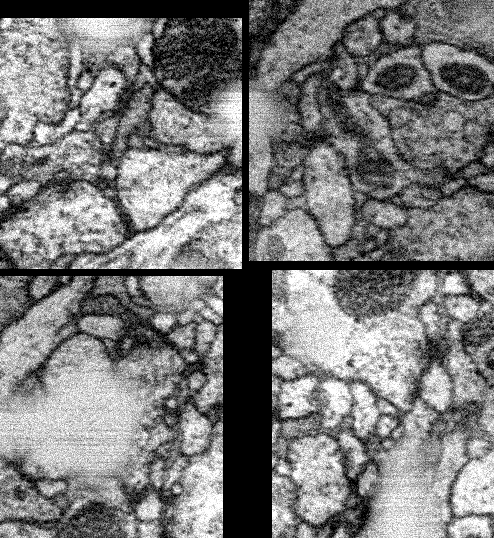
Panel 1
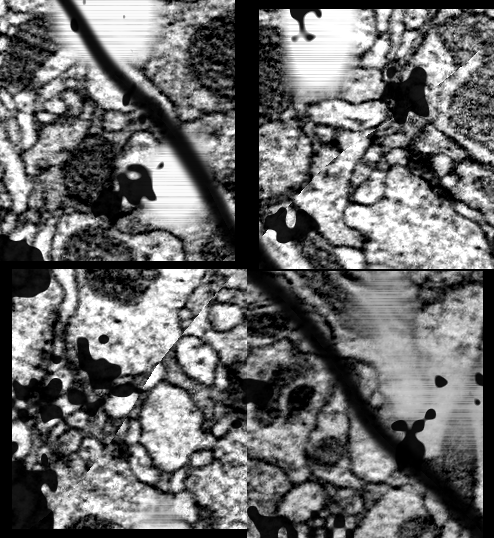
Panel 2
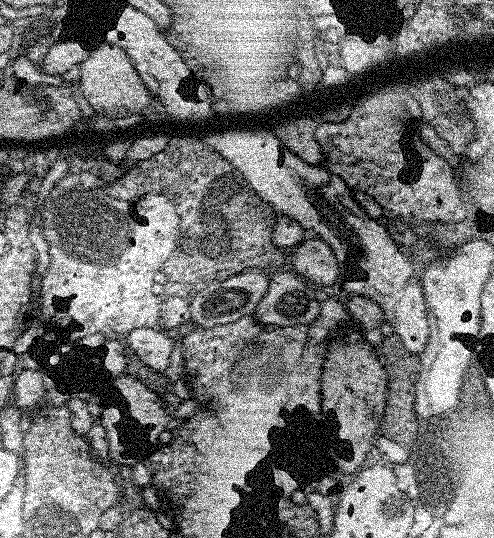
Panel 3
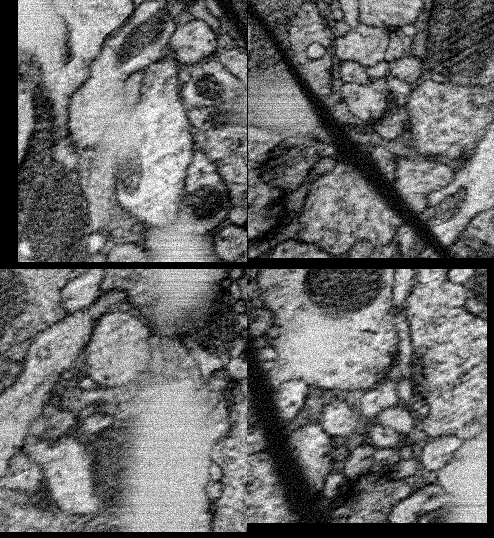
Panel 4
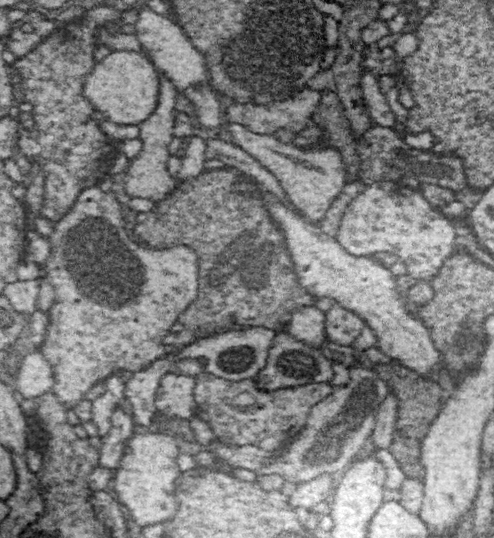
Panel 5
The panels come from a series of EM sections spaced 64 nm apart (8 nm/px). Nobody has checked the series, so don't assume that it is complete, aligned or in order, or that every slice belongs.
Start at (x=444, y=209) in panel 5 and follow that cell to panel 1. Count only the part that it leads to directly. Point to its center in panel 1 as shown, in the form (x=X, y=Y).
(x=0, y=204)

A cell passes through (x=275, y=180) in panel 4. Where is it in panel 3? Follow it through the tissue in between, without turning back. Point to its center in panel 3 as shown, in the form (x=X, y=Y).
(x=442, y=107)

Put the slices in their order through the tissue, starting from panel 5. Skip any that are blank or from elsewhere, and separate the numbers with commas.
5, 1, 3, 2, 4

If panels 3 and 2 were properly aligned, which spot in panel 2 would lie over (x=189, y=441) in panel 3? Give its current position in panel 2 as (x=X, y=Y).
(x=229, y=454)

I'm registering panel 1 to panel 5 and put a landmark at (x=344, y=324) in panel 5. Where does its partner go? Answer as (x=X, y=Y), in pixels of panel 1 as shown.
(x=359, y=33)

